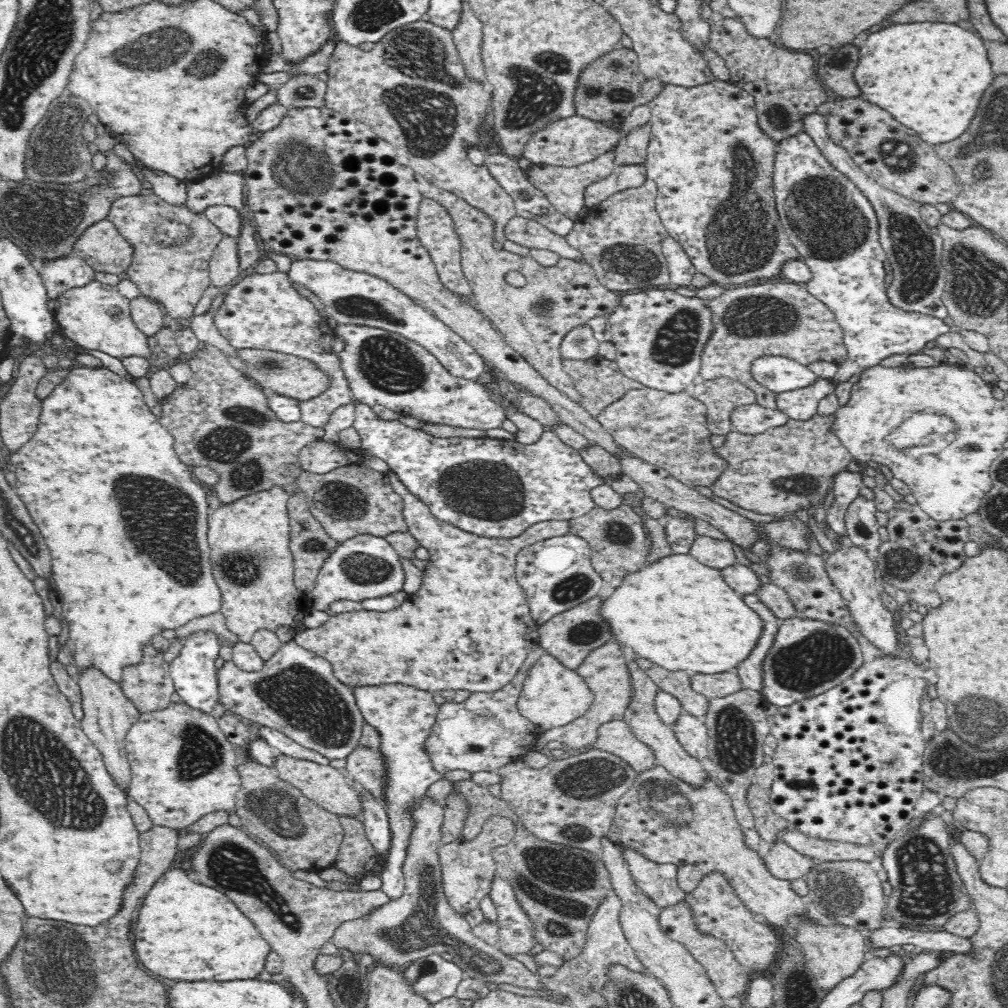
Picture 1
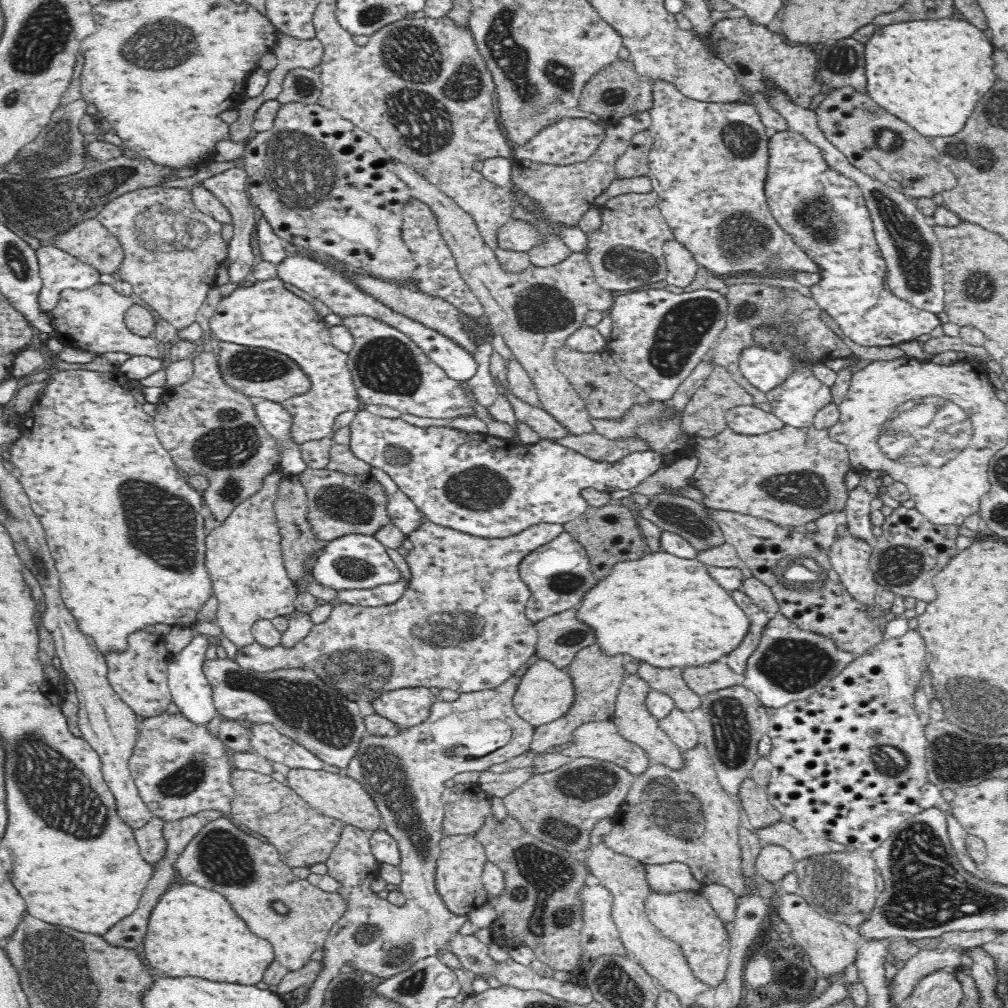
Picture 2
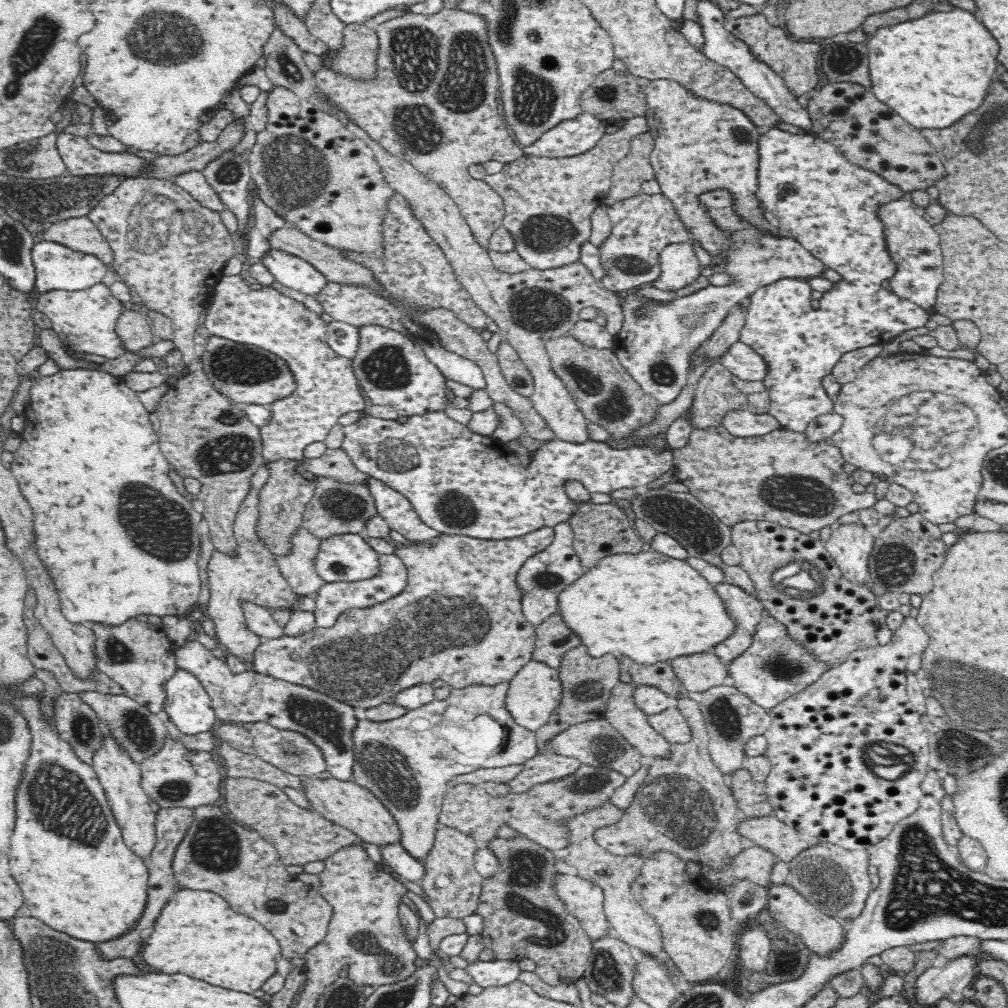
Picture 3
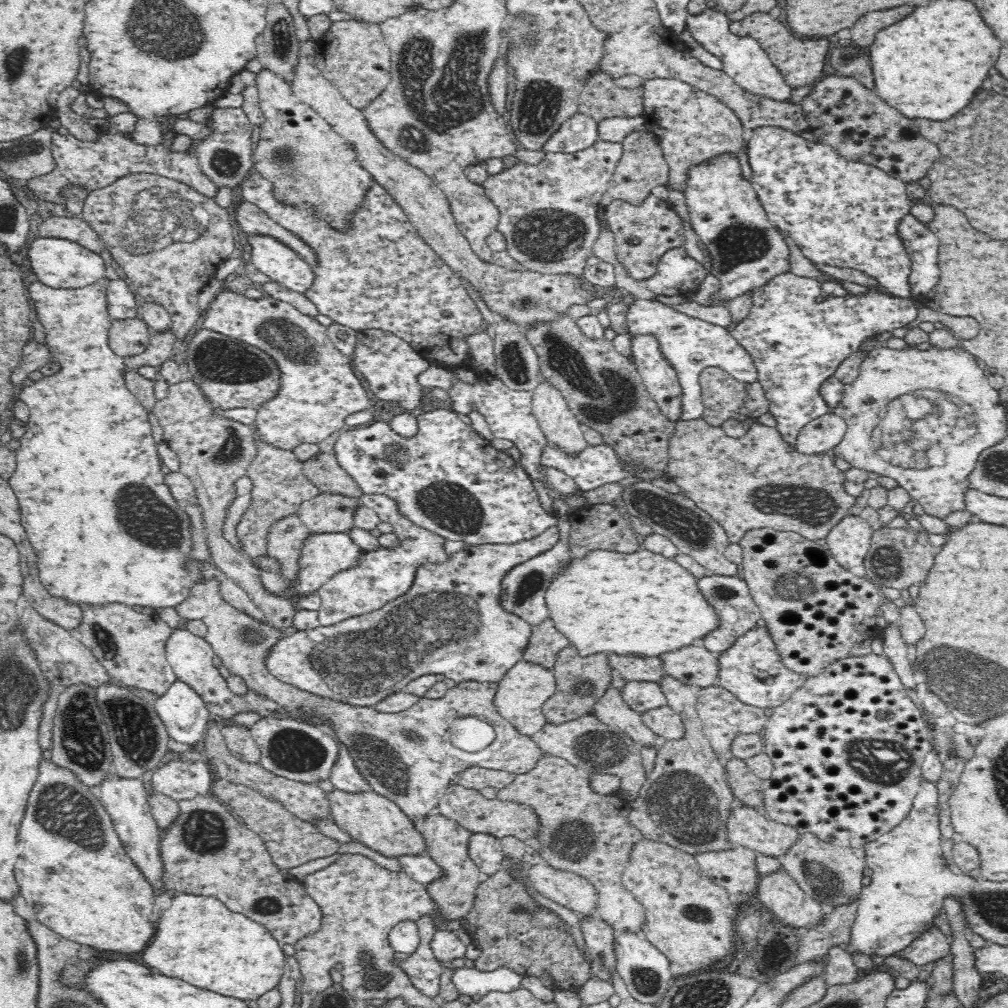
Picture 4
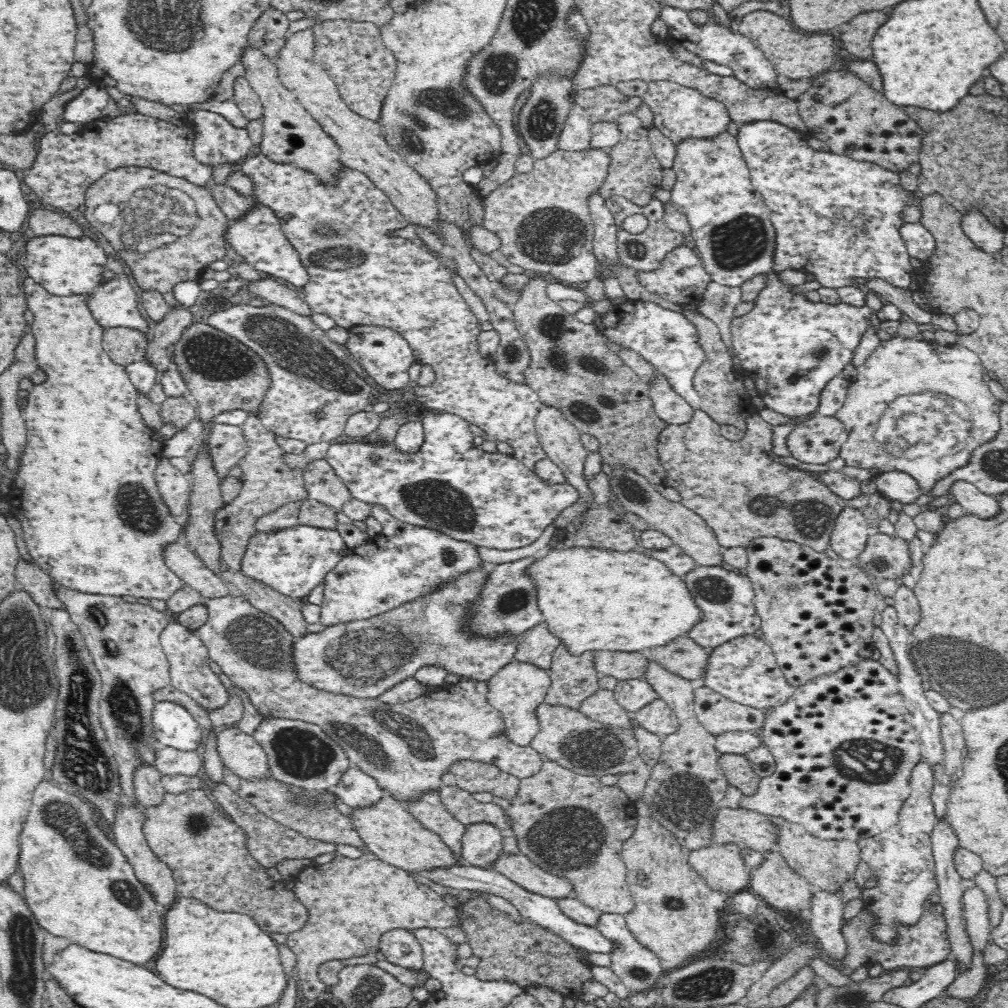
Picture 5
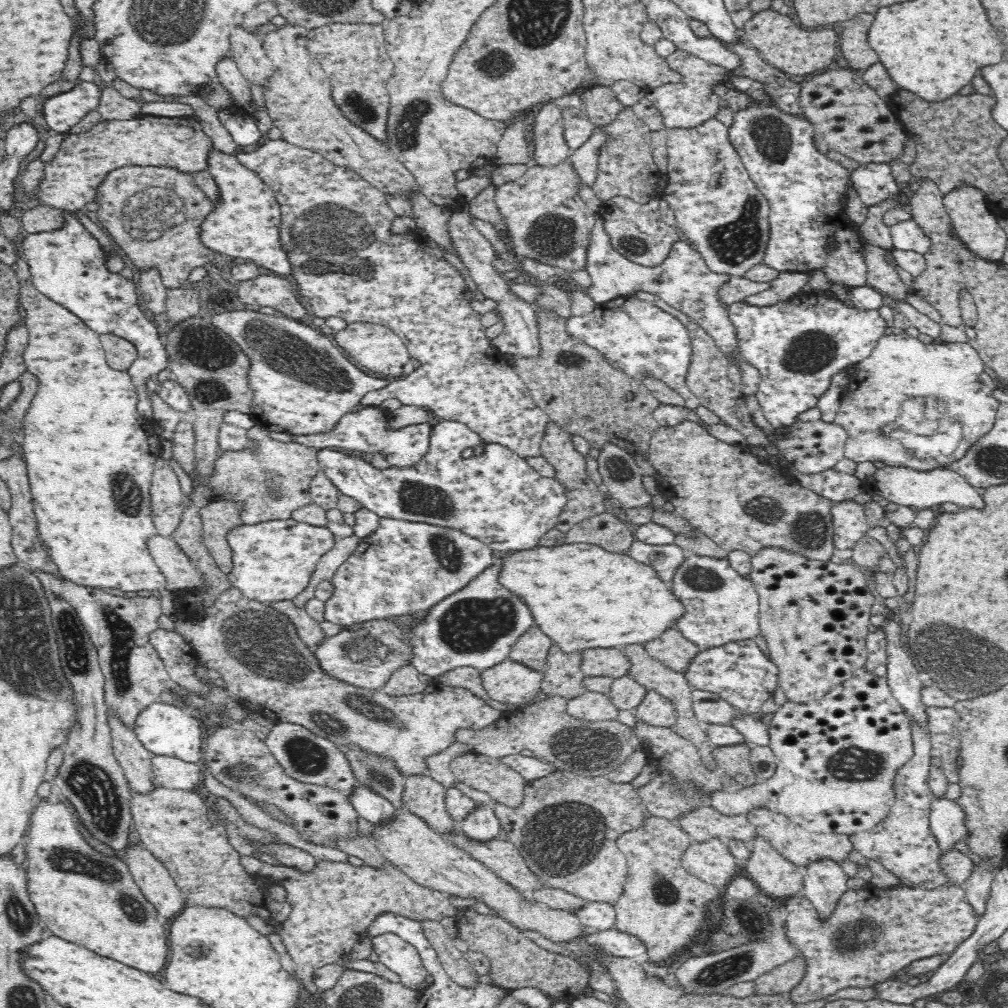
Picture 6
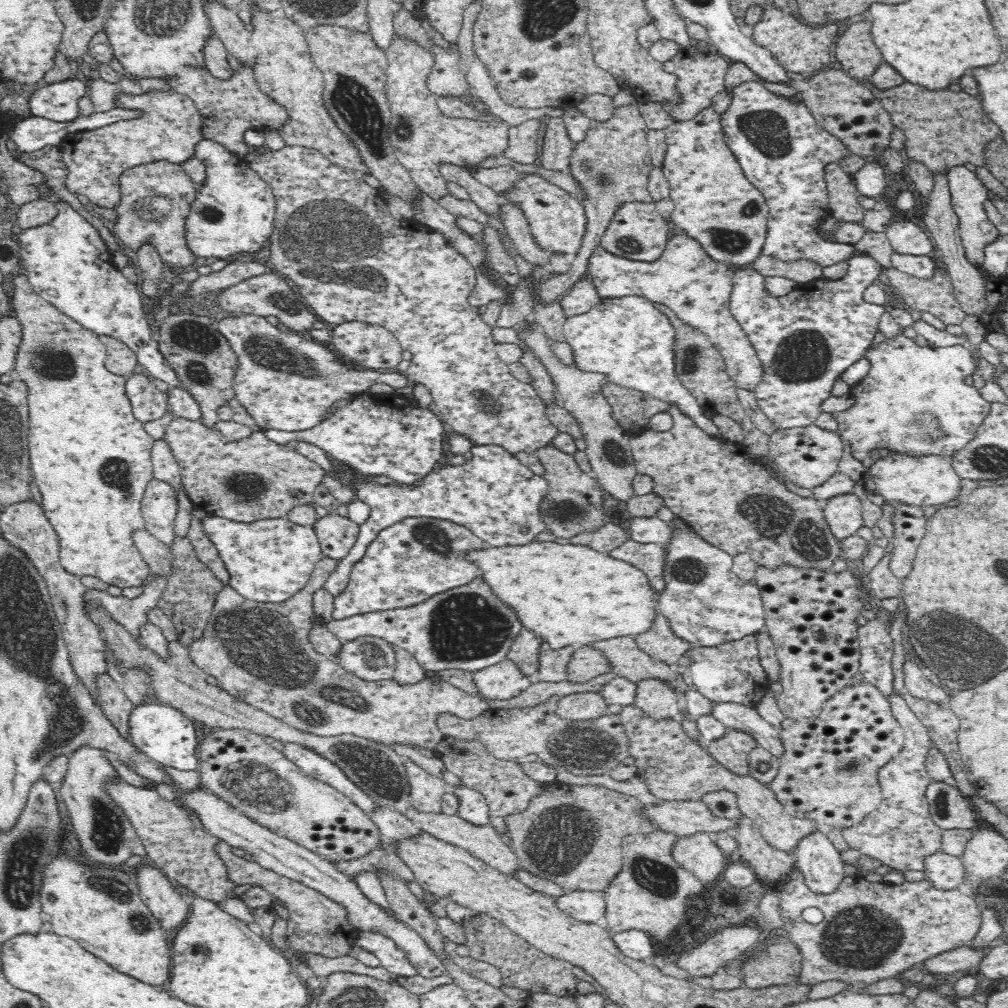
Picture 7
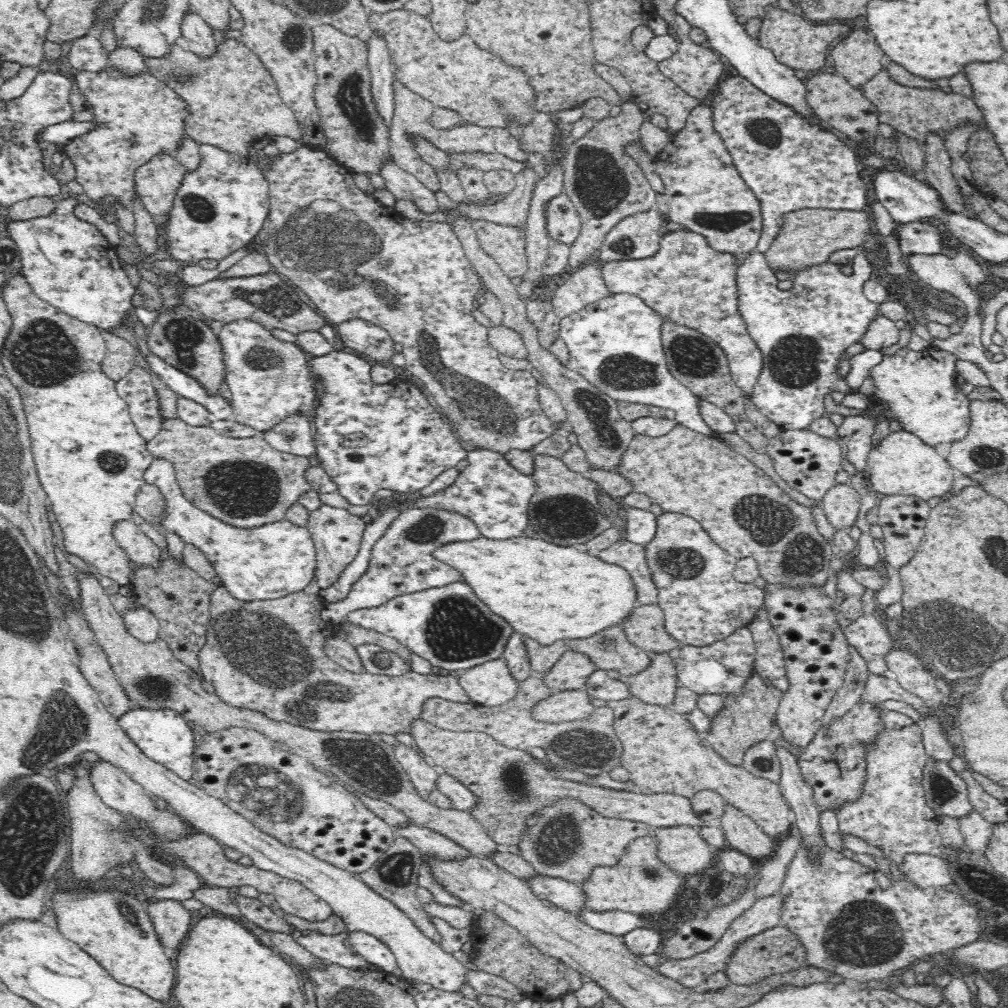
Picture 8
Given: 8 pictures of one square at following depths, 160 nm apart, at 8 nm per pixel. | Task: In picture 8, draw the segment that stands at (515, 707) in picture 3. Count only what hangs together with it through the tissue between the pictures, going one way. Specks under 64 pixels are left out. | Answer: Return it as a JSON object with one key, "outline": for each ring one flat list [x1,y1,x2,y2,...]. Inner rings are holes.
{"outline":[[502,658,482,662,482,664,472,666,472,668,466,668,457,678,469,701,482,706,500,706,500,704,512,700,517,692,519,683,512,677,506,661]]}

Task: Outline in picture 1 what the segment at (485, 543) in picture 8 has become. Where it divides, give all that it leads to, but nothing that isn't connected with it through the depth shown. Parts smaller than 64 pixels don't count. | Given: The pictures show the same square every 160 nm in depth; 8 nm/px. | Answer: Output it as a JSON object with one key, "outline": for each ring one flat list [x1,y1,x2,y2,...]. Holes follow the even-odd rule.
{"outline":[[672,554,664,556,664,558,658,558,656,562,646,563,640,570,626,574,622,581,620,586,616,587,614,593,602,601,600,608,598,608,598,613,600,613,600,617,604,618,604,622,610,625,610,633,612,633,613,640,618,641,618,644,622,644,622,646,630,646,637,656,646,658,646,660,650,660,654,665,658,665,666,670,672,672,686,671,690,674,716,674,718,672,726,672,726,670,736,670,736,666,739,666,740,662,744,661,744,658,750,654,750,650,756,646,756,640,760,638,760,632,762,632,763,628,760,615,744,603,743,596,740,593,735,592,728,586,718,569,698,562,690,554]]}

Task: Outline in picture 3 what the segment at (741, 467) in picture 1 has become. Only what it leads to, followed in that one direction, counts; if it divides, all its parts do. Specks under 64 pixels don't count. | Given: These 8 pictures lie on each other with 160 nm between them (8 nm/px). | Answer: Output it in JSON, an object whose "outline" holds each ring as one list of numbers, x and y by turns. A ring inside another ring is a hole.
{"outline":[[724,425,716,428,693,428,690,432,690,438,688,438,688,444,684,444,678,449,671,449,671,452,673,455,673,467,678,469,677,481,686,485,690,489,689,494,700,500,706,508,710,508,718,516,718,519,730,528,734,528,736,524,744,521,772,522,784,528,798,530,801,534,810,535,812,532,820,532,823,528,833,528,841,516,851,513,853,510,871,507,877,501,872,493,855,494,851,488,854,484,853,477,851,474,844,472,843,465,845,461,836,445,832,444,831,441,808,442,806,441,806,435,801,432,792,432,780,428,772,430,768,434,762,434,762,436,738,438,732,436,724,428]]}

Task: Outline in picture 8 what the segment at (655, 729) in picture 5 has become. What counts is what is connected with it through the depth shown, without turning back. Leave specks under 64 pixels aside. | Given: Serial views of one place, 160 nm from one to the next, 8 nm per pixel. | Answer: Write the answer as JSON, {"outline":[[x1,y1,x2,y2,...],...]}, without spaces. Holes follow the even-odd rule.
{"outline":[[667,652,650,653,650,664,624,681,642,702,665,707,672,705,679,687,674,661]]}

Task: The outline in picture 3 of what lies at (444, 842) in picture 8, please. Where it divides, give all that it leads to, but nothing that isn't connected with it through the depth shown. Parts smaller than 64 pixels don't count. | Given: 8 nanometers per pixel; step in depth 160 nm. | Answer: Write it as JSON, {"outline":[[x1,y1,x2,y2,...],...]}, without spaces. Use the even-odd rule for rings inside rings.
{"outline":[[190,638,182,646,174,646,174,658,178,669,188,671,200,681,210,697,215,715,220,720,236,722,269,722,280,730,292,730,306,735,320,747,327,771,340,781,354,781,354,741,352,732,356,726,353,706,344,704,327,694,308,687,294,685,268,675,249,671,230,673,225,660,212,655,212,650]]}

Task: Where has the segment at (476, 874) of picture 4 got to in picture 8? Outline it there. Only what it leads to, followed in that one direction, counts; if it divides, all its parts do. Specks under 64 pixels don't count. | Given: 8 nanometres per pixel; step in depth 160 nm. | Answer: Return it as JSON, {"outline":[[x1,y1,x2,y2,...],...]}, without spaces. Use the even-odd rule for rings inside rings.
{"outline":[[399,743,394,746,394,752,398,762,416,787,418,794,427,800,435,789,440,770,430,760,420,756,420,753,412,746]]}

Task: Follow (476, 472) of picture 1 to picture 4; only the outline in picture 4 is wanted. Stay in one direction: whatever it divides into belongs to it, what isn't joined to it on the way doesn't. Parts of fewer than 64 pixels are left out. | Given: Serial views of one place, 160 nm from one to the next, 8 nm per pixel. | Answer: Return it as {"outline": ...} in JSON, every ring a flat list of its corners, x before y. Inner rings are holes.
{"outline":[[433,409,417,415,418,432,410,438,398,435,384,421,356,427,339,433,333,454,338,465,349,474,362,494,380,494,396,503,398,511,421,528,430,530,445,540,462,540,470,545,503,545,527,541,557,526,559,518,551,516,540,505,533,480,511,456,500,452,464,423,458,413],[604,442,598,446,588,445,576,458,561,452,558,447,548,445,548,467,551,466,564,471,576,482,579,493,573,497,580,497,583,492,604,484,618,483,635,474,635,470,621,464,617,453]]}

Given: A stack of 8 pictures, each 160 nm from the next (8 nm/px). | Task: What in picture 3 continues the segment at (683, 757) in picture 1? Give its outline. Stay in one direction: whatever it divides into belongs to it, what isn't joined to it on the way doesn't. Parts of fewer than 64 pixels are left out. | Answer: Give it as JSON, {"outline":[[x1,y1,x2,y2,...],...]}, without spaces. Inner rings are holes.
{"outline":[[619,681,610,692,602,718,643,756,666,758,670,756,671,743,649,726,647,714,636,706,632,698,634,688,634,682]]}

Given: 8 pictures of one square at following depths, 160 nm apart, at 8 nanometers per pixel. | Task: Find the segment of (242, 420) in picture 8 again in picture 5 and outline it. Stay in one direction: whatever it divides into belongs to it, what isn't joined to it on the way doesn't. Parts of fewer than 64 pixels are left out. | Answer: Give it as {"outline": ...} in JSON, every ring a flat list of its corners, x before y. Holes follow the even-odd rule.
{"outline":[[266,303,263,307,240,304,220,308,208,317,207,324,250,347,264,361,270,375,270,388,266,390,256,415,275,435,296,438,307,445,328,442,342,436,352,414,370,409,375,389,350,368,348,361,351,357,345,346,334,342,309,316,296,314,272,303]]}

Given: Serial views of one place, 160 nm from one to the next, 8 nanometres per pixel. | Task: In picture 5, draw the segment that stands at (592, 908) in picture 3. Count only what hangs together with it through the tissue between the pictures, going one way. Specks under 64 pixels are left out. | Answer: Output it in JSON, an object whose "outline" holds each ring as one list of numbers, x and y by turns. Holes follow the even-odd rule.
{"outline":[[502,850,490,866,482,866,482,868,492,868,518,886,540,896,553,899,576,897,572,883,568,879,542,870,532,859,522,853,508,854]]}

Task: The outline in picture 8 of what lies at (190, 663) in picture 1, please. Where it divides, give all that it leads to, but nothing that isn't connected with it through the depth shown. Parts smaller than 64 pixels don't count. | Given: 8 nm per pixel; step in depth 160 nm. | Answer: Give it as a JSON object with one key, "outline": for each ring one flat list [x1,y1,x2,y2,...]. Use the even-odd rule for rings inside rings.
{"outline":[[136,709,116,718,119,726,132,739,133,743,153,761,160,762,168,770,189,780,195,776,194,729,175,710,170,709]]}

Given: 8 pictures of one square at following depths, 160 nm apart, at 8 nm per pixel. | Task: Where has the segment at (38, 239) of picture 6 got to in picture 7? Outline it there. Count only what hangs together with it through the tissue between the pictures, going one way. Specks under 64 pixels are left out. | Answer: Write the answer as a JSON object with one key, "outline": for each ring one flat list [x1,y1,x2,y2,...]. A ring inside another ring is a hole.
{"outline":[[59,201,55,205,57,206,56,216,48,224,22,229,22,232,18,234,22,272,28,277,34,292,53,304,61,313,89,329,90,332,111,336,127,344,137,354,137,362,150,372,151,378,159,378,167,382,170,387,184,388,176,371,158,351,156,341,152,339,146,314,142,310,144,306,142,306,140,292,136,289,136,285,128,281,120,269,114,266,113,252,109,251,100,233,66,201]]}

